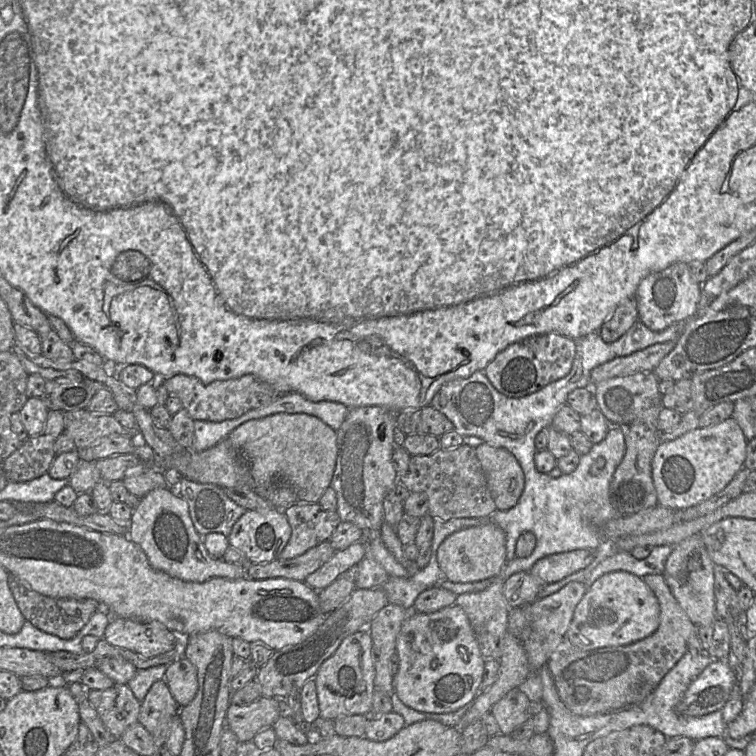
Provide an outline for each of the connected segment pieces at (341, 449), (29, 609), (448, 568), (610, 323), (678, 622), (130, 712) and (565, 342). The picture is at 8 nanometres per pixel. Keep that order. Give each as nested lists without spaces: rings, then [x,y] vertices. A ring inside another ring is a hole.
[[[379,406],[350,408],[341,427],[337,430],[337,459],[331,480],[336,492],[337,513],[342,522],[351,522],[361,531],[366,556],[377,561],[389,574],[401,578],[410,575],[389,552],[381,539],[381,526],[384,520],[383,501],[394,489],[398,473],[392,465],[395,450],[394,429],[396,411]]]
[[[9,573],[8,585],[24,618],[36,628],[61,639],[73,638],[102,607],[94,599],[52,598],[31,589],[24,581]]]
[[[496,524],[468,527],[449,535],[437,549],[437,561],[448,580],[471,583],[498,576],[506,563],[506,534]]]
[[[630,297],[616,307],[598,333],[604,342],[612,343],[624,335],[637,320],[637,300],[636,297]]]
[[[649,574],[644,576],[643,580],[654,593],[660,608],[659,626],[653,634],[631,644],[593,650],[581,650],[564,637],[550,655],[546,665],[553,676],[559,698],[572,713],[591,716],[640,705],[655,691],[664,676],[687,652],[687,641],[697,627],[673,596],[662,574]]]
[[[114,683],[108,689],[90,690],[88,691],[88,700],[116,740],[120,740],[121,735],[130,725],[138,722],[141,703],[126,684]]]
[[[541,334],[518,341],[497,354],[483,370],[491,384],[509,397],[531,394],[565,377],[572,368],[576,341],[561,334]]]

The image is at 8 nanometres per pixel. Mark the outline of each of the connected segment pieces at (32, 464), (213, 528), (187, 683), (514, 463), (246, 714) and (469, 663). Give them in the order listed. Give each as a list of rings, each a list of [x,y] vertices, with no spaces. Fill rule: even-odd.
[[[44,433],[25,440],[3,461],[7,481],[27,482],[47,473],[57,456],[54,449],[55,440]]]
[[[182,477],[177,493],[187,502],[193,525],[202,537],[209,533],[228,537],[236,521],[247,511],[231,500],[223,488],[214,484],[202,484]]]
[[[178,657],[168,665],[164,680],[180,707],[187,706],[196,696],[197,670],[186,657]]]
[[[486,442],[476,447],[475,451],[497,509],[514,507],[525,486],[524,471],[517,458],[507,449]]]
[[[262,696],[245,706],[230,703],[226,727],[236,735],[240,743],[252,743],[260,730],[273,727],[280,717],[279,699]]]
[[[457,604],[433,613],[409,612],[401,625],[396,651],[399,665],[393,689],[408,707],[423,713],[449,713],[469,707],[479,693],[485,658],[466,613]],[[409,634],[414,636],[412,642]],[[459,647],[466,649],[466,655],[461,657]]]

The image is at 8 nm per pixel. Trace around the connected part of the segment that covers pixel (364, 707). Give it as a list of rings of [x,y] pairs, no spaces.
[[[369,625],[348,635],[337,650],[318,669],[316,683],[320,717],[334,720],[339,716],[369,716],[374,696],[375,666]]]

